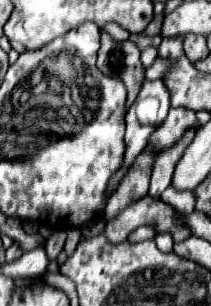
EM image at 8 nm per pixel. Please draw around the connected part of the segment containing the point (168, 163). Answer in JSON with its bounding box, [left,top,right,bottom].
[148,133,194,197]

